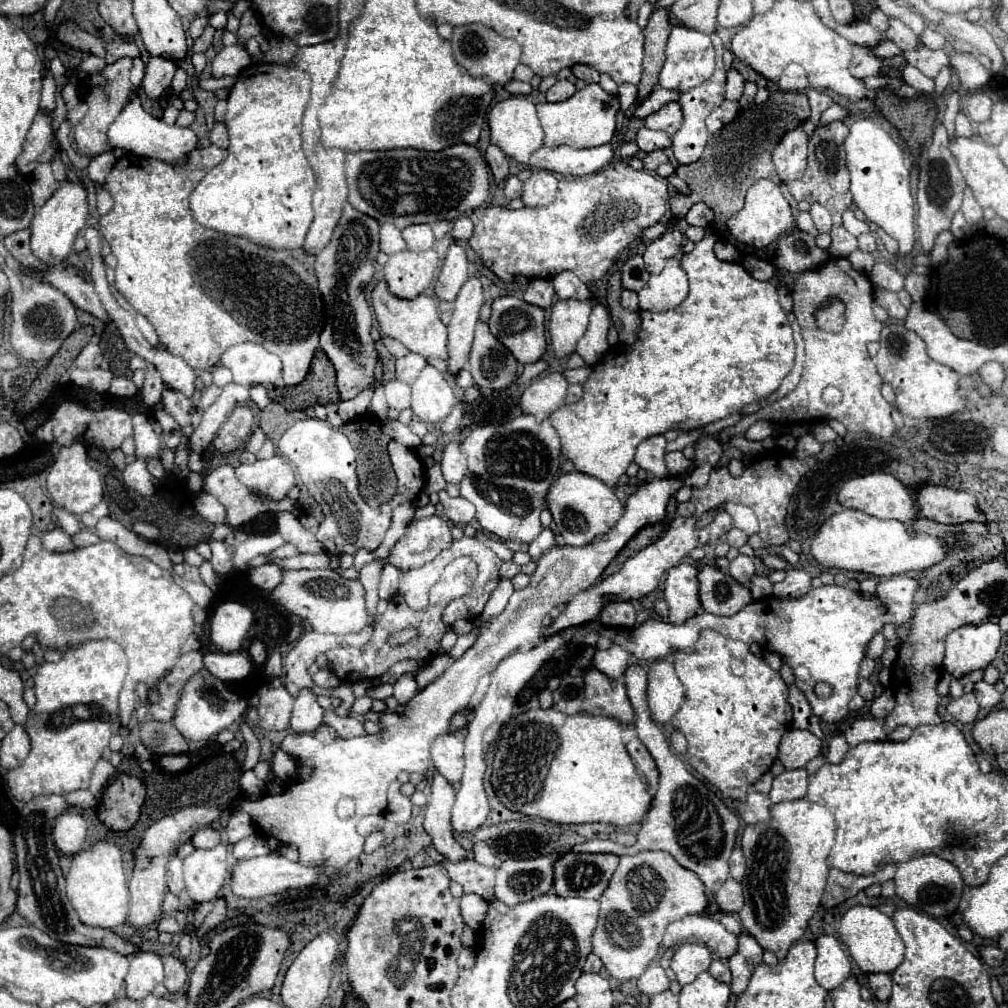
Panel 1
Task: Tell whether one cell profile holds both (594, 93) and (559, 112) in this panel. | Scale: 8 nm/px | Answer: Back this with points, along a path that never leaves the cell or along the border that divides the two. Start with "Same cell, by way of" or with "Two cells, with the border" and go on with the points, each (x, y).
Same cell, by way of (582, 111)

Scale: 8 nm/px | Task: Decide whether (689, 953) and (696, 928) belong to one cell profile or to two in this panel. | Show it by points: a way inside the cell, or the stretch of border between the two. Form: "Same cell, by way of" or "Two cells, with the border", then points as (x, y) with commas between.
Two cells, with the border (673, 948), (684, 943), (702, 944), (712, 952), (712, 955), (715, 958)

